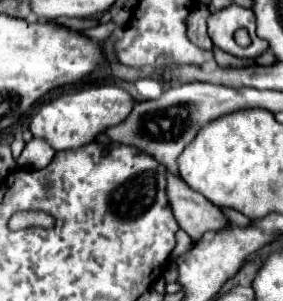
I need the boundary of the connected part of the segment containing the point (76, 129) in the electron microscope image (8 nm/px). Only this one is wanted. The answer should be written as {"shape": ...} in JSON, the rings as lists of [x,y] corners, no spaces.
{"shape":[[[98,87],[98,89],[84,89],[54,101],[44,103],[32,117],[30,131],[34,137],[44,139],[54,151],[68,151],[78,149],[88,143],[92,143],[100,133],[104,133],[108,127],[114,127],[122,123],[130,111],[134,97],[118,87]]]}

